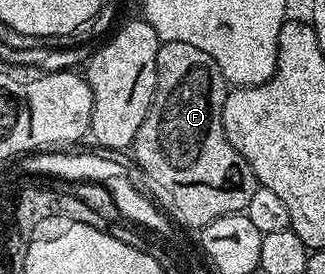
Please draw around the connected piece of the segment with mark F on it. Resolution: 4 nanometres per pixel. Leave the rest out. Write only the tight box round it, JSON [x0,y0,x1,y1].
[132,41,260,229]

